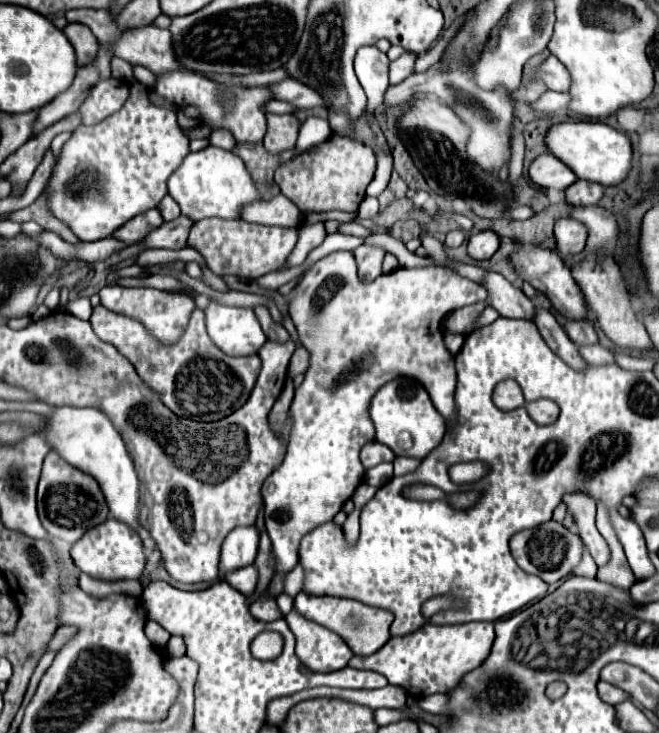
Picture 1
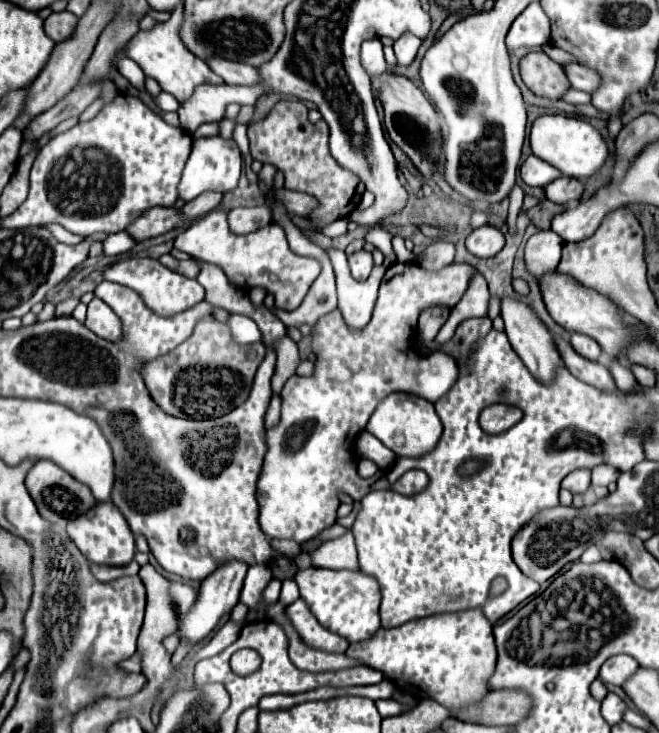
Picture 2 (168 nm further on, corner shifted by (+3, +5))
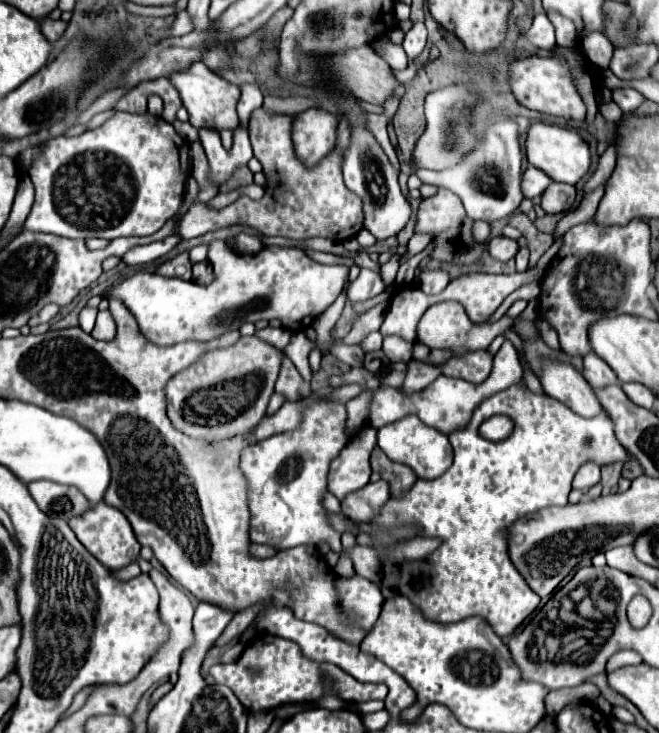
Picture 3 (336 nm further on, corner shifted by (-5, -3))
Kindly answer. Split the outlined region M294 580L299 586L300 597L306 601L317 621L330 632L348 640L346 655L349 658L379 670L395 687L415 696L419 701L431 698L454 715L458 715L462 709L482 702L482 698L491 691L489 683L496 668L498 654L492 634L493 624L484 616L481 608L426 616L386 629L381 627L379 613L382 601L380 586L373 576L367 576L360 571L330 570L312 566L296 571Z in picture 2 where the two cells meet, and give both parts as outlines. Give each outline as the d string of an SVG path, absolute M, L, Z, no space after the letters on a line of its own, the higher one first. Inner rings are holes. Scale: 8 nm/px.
M310 567L296 571L294 580L299 586L300 597L308 604L311 614L324 628L330 632L346 638L348 643L367 641L381 628L381 616L379 613L382 596L379 582L373 576L367 576L360 571L330 570L326 568Z
M481 608L460 612L442 613L410 620L395 628L379 628L367 641L349 643L346 655L363 665L379 670L395 687L415 696L419 701L431 698L458 715L462 709L482 702L491 691L489 683L497 664L497 646L492 631L493 624L484 616Z

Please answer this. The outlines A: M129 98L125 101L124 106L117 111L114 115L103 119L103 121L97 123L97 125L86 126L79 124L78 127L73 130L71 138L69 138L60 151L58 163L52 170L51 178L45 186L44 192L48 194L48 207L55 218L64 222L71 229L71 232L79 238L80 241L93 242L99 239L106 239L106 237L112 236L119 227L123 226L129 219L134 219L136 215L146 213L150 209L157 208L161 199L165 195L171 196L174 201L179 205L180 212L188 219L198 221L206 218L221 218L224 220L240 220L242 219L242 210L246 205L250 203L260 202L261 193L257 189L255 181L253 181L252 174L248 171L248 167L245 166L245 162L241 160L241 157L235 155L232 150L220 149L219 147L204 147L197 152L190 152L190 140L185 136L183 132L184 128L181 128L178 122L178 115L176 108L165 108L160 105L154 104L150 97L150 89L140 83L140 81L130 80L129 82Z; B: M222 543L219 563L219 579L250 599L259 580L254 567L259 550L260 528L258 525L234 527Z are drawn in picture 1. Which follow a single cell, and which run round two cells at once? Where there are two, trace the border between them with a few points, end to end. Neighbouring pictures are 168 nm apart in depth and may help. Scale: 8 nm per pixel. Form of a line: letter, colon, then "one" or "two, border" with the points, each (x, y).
A: two, border (190, 152), (168, 177), (166, 183), (168, 193)
B: two, border (253, 565), (246, 564), (238, 566), (233, 570), (228, 570), (222, 576), (223, 579)

